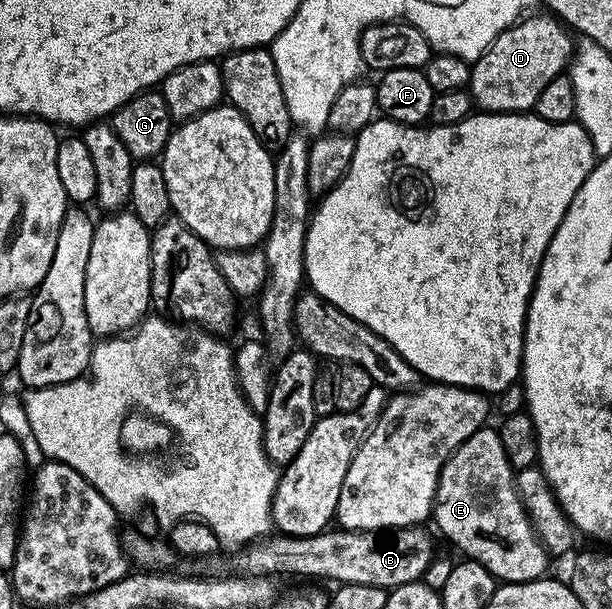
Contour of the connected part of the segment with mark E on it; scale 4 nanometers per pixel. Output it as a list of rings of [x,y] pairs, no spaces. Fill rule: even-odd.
[[[485,428],[474,432],[470,440],[462,443],[448,457],[440,470],[432,518],[437,528],[464,553],[461,555],[465,559],[482,564],[501,583],[533,582],[549,573],[550,555],[541,544],[520,502],[512,465],[510,460],[506,460],[506,452],[502,452],[502,440],[495,429]]]

